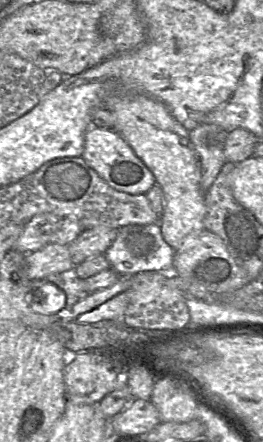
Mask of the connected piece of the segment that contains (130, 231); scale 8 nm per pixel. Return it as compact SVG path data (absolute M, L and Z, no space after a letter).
M158 223L127 225L117 229L112 244L104 252L110 267L120 276L133 276L143 271L172 272L175 251L164 240Z

